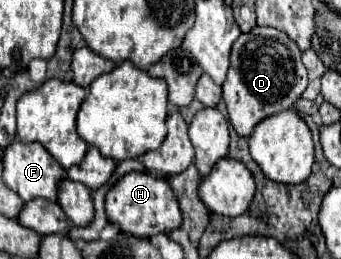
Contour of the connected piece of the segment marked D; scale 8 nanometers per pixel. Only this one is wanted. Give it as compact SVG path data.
M256 26L248 34L240 34L232 46L228 76L222 84L230 122L240 136L248 138L258 122L292 108L302 96L308 86L308 74L300 56L298 46L280 30Z

